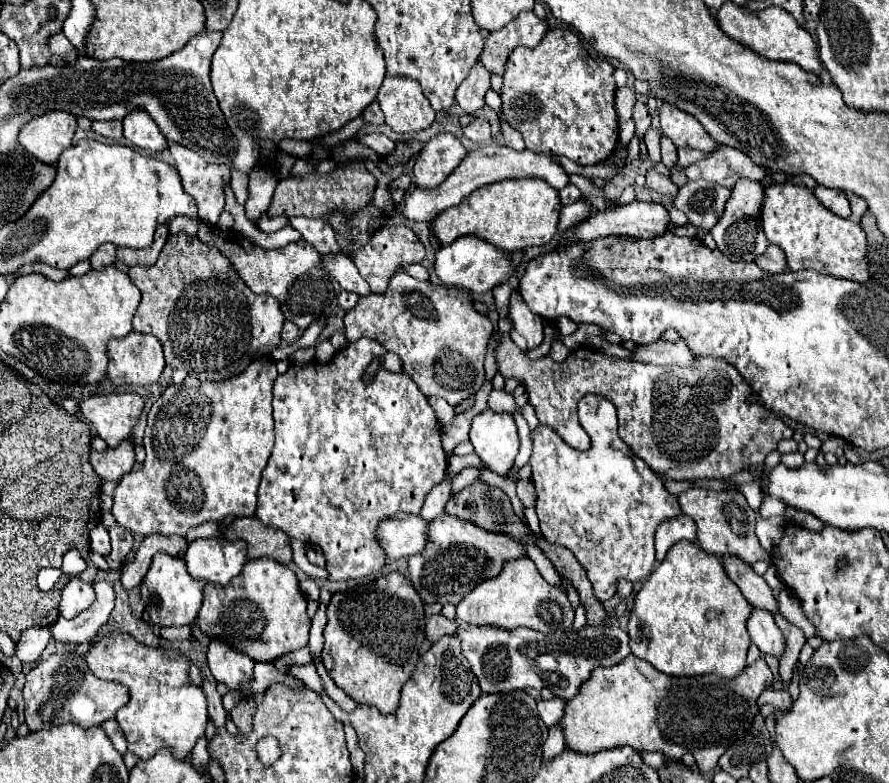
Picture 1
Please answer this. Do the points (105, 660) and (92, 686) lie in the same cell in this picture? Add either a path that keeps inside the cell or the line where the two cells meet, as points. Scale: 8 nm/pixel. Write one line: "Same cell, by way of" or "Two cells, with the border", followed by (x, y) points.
Two cells, with the border (86, 650), (86, 659), (93, 674), (105, 680), (124, 684), (129, 689), (129, 703), (120, 710), (117, 710), (116, 719)

